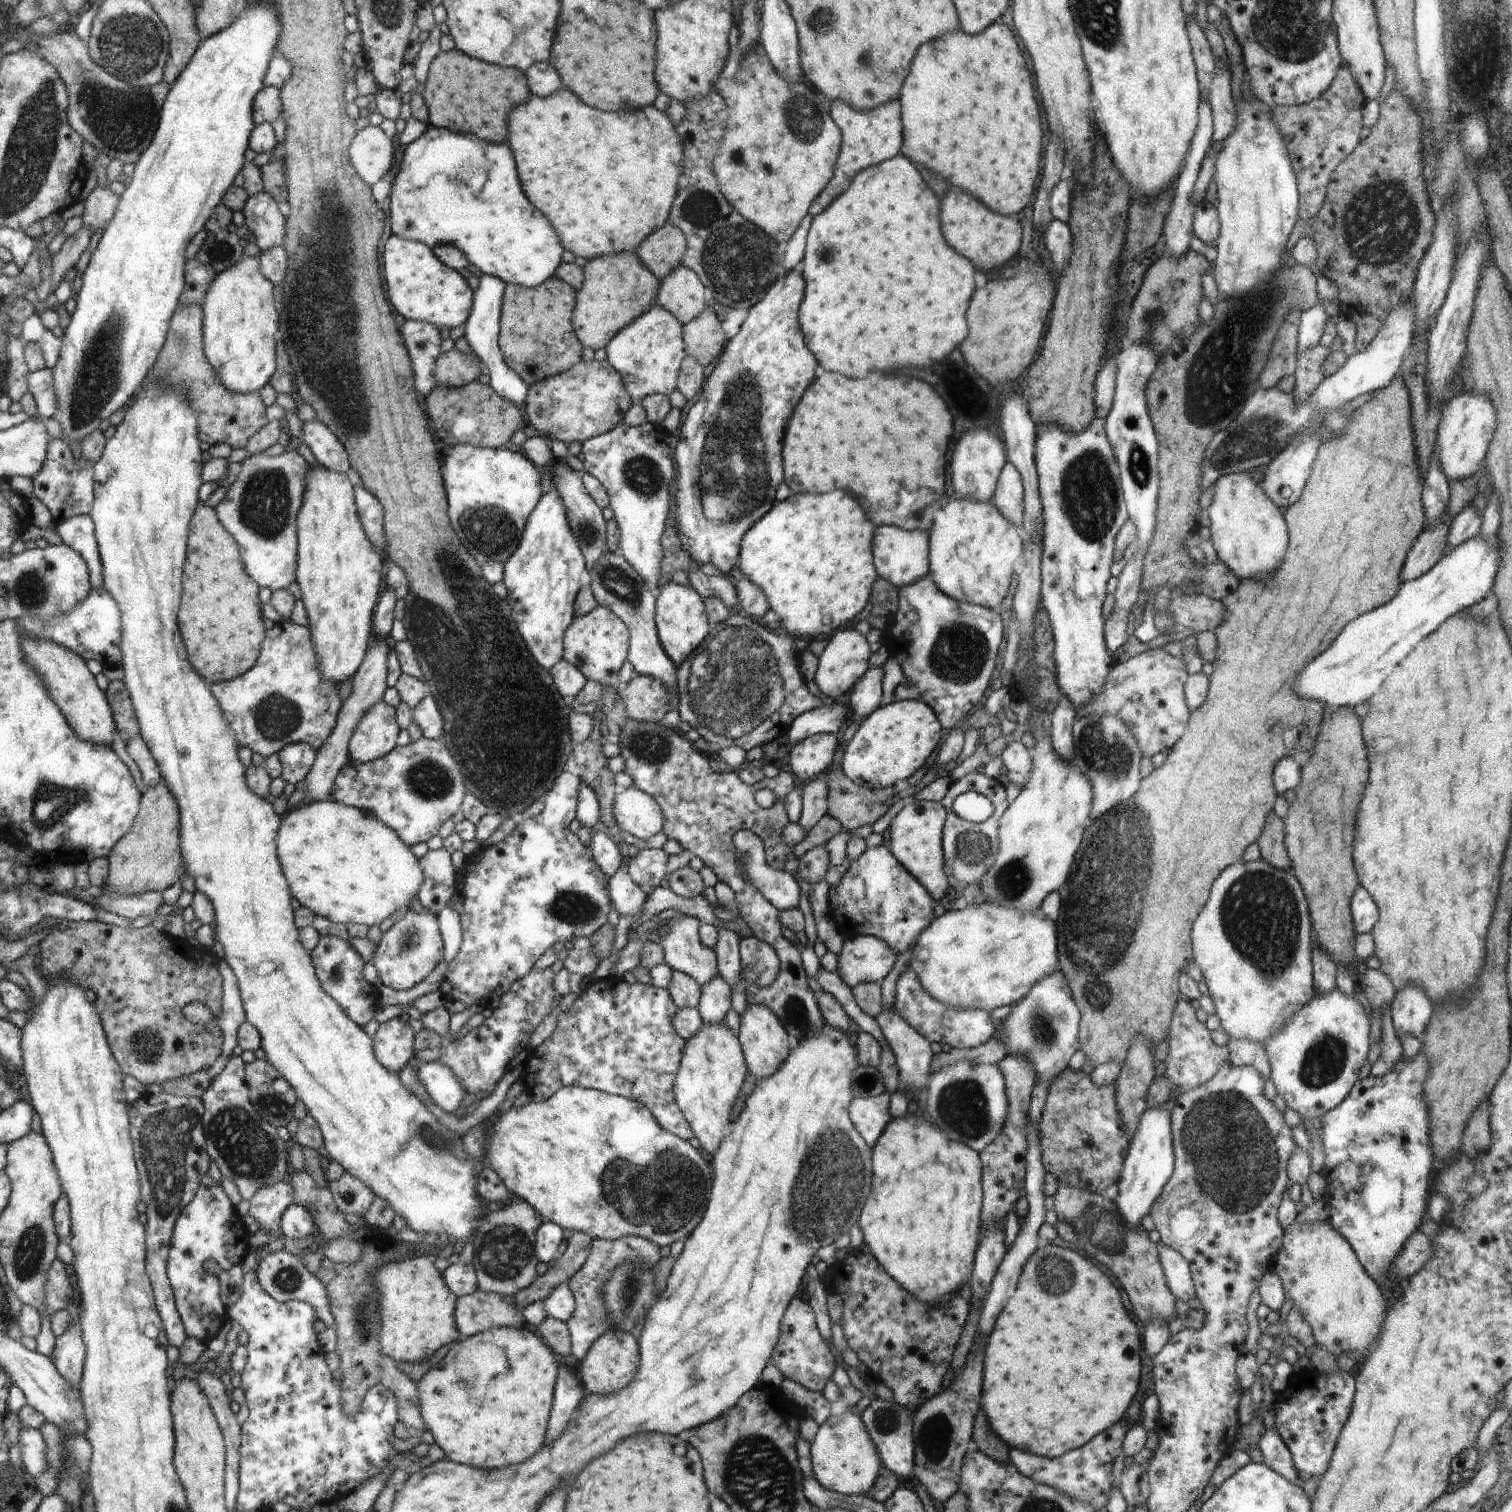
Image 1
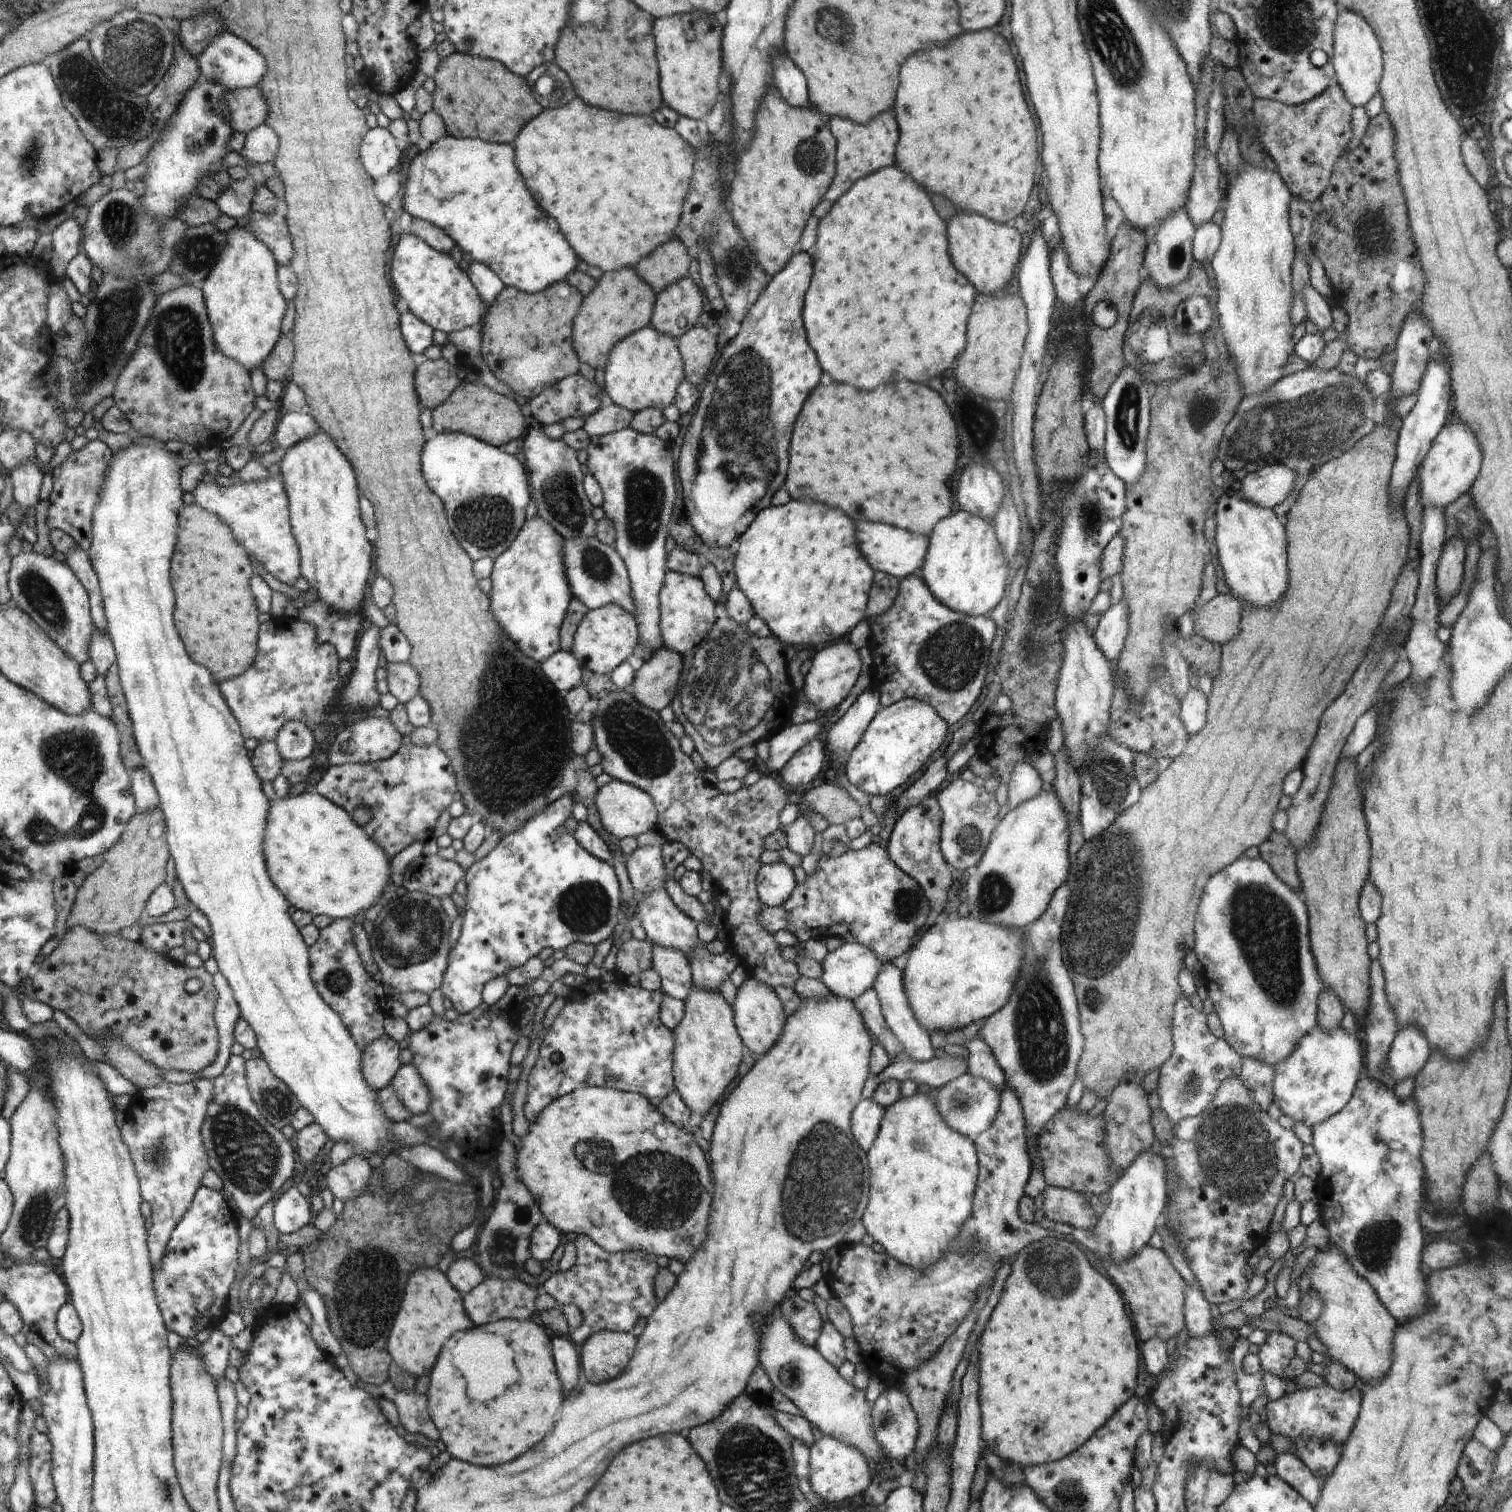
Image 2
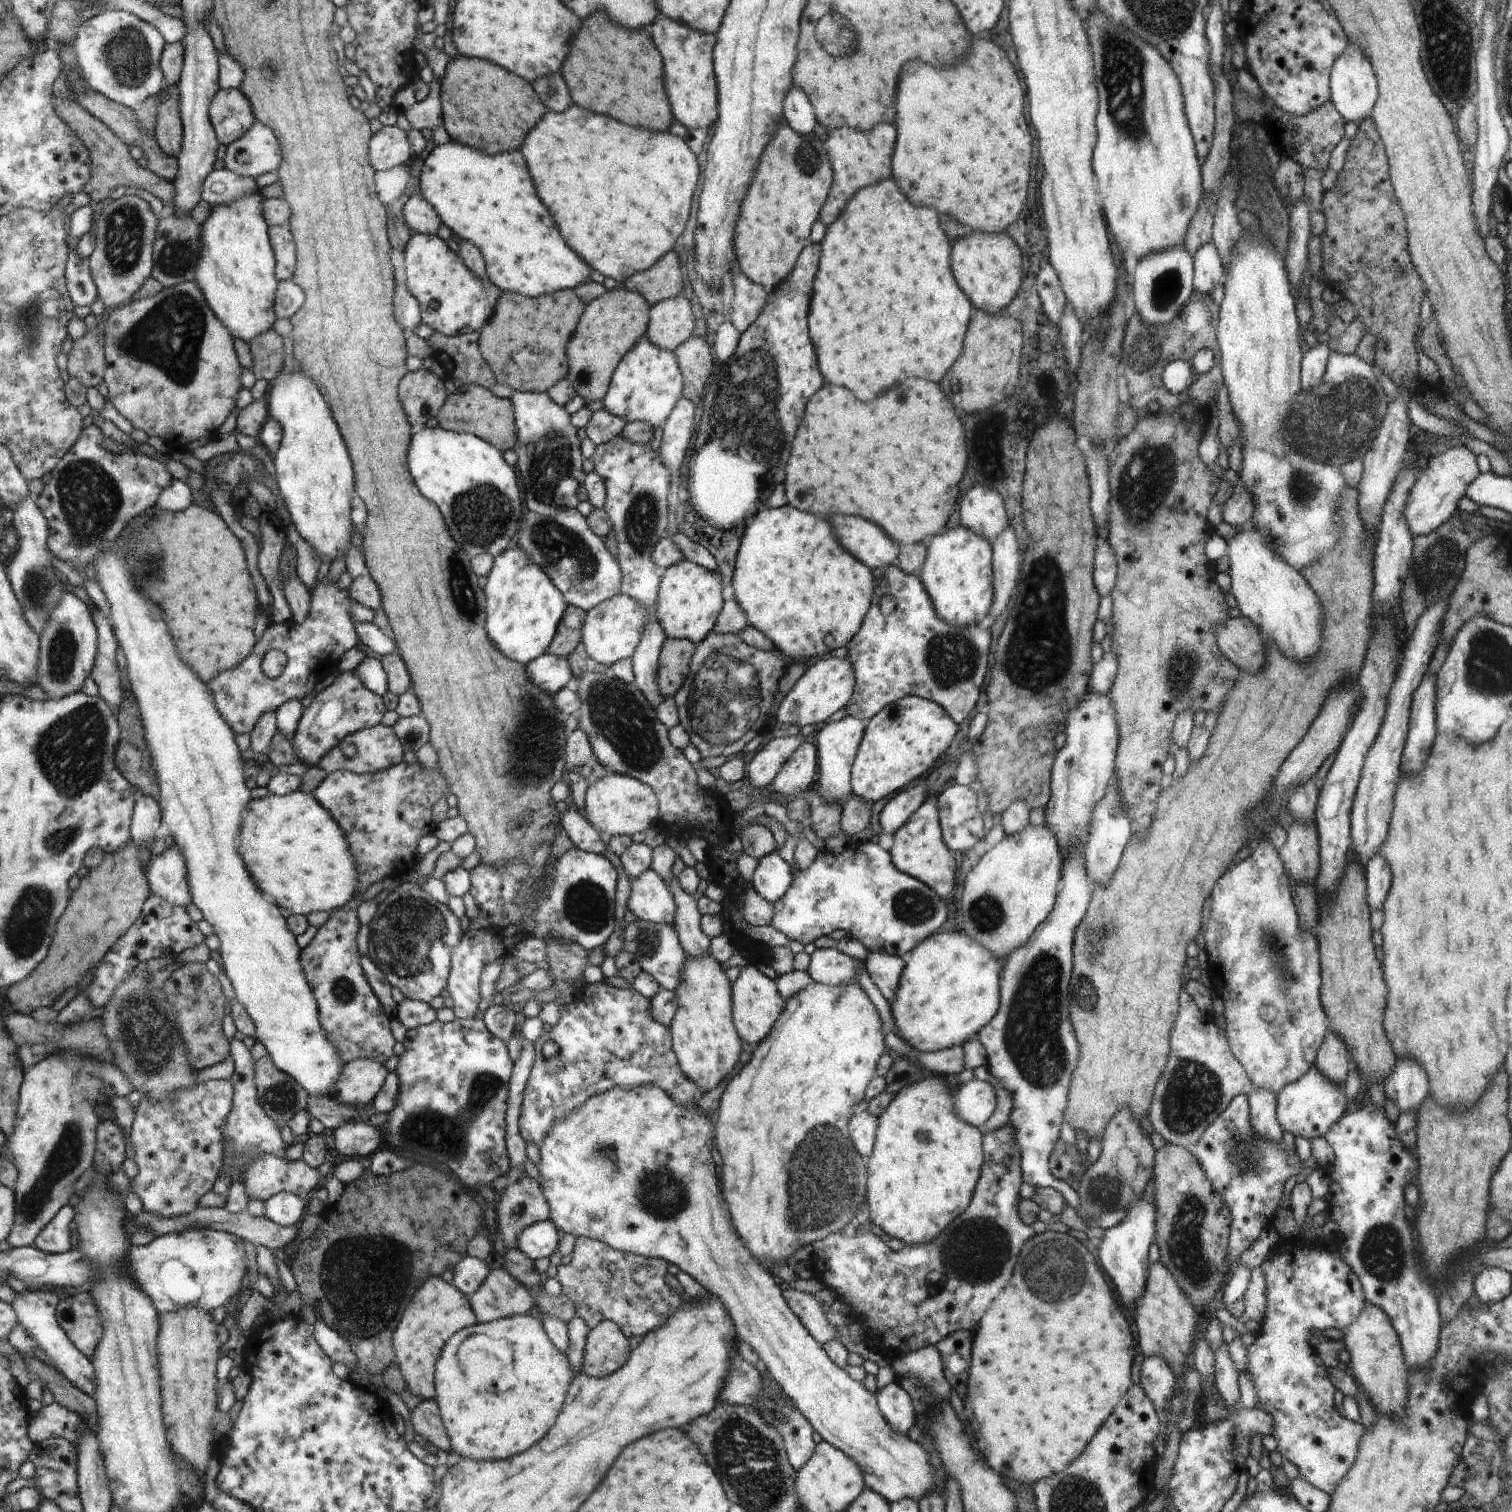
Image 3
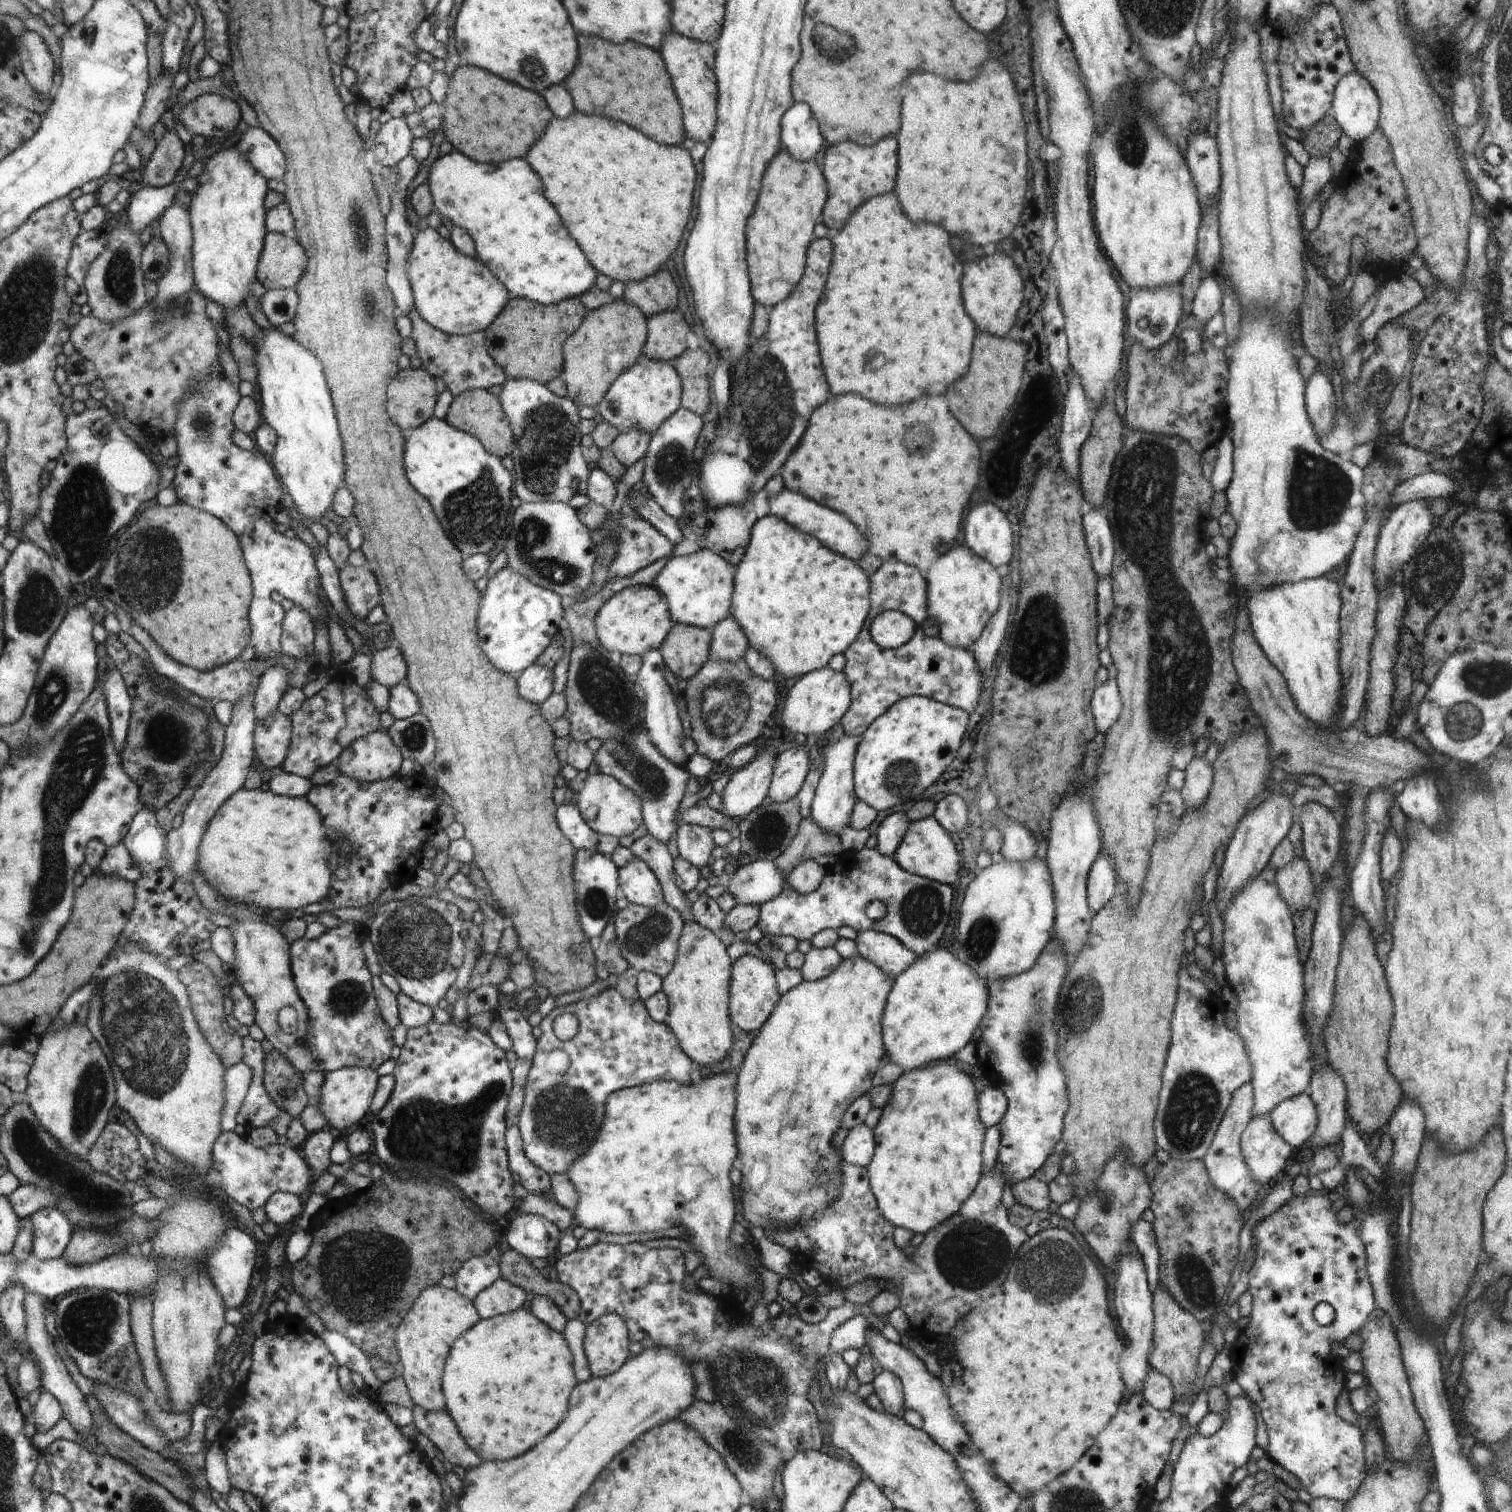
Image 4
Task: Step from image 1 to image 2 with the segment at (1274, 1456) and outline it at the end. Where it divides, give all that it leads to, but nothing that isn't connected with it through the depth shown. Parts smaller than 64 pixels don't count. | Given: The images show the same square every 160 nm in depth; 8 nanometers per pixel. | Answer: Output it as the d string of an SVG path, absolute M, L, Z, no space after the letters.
M1290 1452L1276 1453L1273 1463L1277 1476L1292 1486L1304 1500L1314 1505L1320 1497L1322 1484L1313 1476L1313 1473L1303 1464L1302 1460Z

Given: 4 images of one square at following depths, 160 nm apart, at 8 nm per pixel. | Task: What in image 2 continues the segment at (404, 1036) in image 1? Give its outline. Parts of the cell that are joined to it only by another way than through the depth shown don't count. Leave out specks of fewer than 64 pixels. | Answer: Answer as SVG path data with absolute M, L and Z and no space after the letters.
M384 1034L383 1038L376 1038L375 1042L370 1042L364 1048L364 1075L376 1090L382 1091L395 1080L403 1066L400 1061L401 1051L398 1042L387 1034Z

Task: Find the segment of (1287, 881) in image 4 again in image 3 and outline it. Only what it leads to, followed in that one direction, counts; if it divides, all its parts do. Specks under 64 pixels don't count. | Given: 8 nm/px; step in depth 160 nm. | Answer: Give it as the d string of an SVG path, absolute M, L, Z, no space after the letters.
M1292 822L1279 854L1285 873L1298 882L1315 883L1320 868L1320 846L1316 824Z

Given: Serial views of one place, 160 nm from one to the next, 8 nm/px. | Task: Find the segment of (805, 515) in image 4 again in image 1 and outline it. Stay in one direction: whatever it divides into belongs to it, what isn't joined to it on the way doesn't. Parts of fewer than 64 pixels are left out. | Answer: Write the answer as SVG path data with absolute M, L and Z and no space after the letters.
M878 526L875 530L873 558L878 576L891 582L896 588L906 588L927 576L930 570L929 531L908 532L897 526Z

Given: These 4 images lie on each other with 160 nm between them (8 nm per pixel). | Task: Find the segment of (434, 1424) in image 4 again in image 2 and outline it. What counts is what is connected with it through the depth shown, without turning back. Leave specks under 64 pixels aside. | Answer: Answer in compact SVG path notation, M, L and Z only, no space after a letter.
M390 1380L384 1382L380 1387L380 1396L386 1400L390 1400L394 1402L396 1405L398 1416L400 1420L400 1424L406 1429L407 1432L410 1433L422 1433L428 1439L431 1440L441 1440L440 1434L438 1432L438 1428L434 1426L434 1422L432 1422L432 1418L428 1415L427 1407L428 1402L426 1397L422 1394L417 1394L415 1390L408 1390L408 1392L404 1392L400 1387L394 1386Z

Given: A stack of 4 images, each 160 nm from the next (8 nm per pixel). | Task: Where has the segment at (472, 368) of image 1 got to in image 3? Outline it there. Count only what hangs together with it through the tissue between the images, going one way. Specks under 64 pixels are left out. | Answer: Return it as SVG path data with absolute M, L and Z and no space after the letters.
M425 368L409 373L403 380L400 398L404 398L404 406L408 406L412 426L426 424L430 418L438 415L442 404L447 403L444 382Z

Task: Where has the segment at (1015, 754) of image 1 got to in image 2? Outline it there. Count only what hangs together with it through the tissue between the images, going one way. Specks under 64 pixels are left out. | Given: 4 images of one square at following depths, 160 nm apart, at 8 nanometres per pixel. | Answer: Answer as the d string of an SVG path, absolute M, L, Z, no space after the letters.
M1020 762L1015 770L1012 770L1008 780L1008 801L1006 806L1014 810L1022 802L1028 802L1036 798L1042 790L1043 782L1037 770L1028 762Z

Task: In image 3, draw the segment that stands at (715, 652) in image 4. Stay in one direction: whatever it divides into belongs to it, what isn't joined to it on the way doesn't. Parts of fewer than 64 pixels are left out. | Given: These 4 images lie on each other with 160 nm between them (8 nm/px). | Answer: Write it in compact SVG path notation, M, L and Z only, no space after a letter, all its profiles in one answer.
M732 584L723 586L723 611L716 622L714 632L719 634L742 633L742 630L749 624L747 616L740 604L736 601L735 591Z

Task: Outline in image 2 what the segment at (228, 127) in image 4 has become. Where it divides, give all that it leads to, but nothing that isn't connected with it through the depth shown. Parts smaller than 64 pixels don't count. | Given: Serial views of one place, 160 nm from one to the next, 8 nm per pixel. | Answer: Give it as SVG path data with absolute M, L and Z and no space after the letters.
M256 86L232 90L224 104L231 112L231 122L235 132L246 135L266 122L268 106L262 92Z

